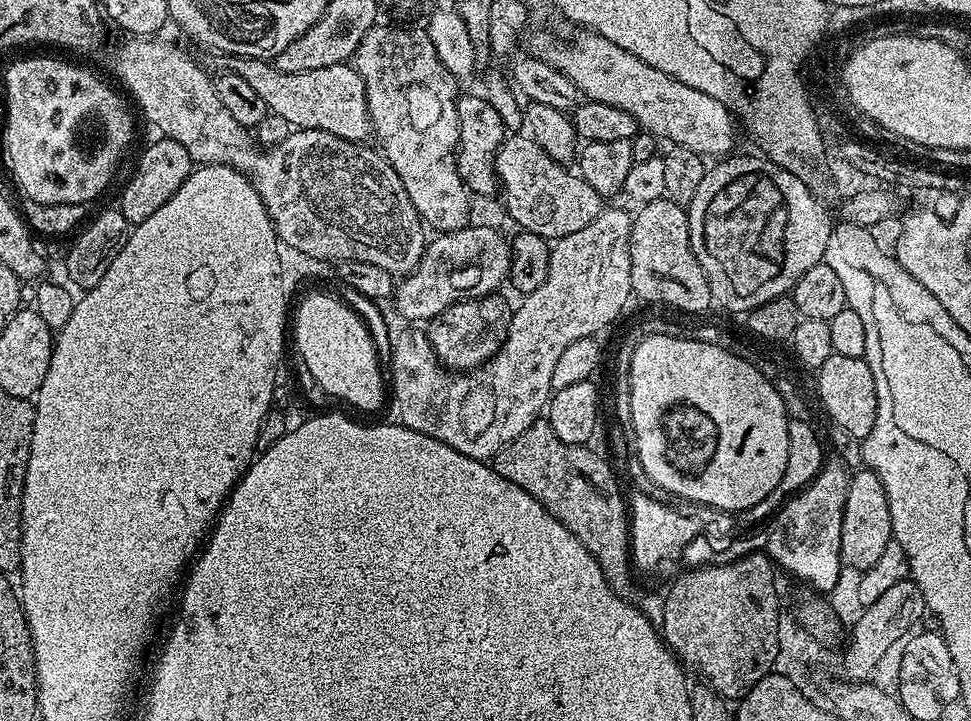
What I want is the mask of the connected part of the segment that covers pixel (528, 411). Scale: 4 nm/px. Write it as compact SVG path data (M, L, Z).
M605 207L603 212L598 214L598 218L594 218L594 222L590 222L590 226L585 226L583 230L574 230L574 234L562 237L561 240L555 241L551 245L552 253L550 254L550 270L546 274L546 282L542 282L542 286L538 286L538 290L527 293L523 297L524 300L520 305L515 305L512 313L512 321L508 327L508 336L504 340L504 345L495 352L489 360L481 364L479 368L473 368L467 372L458 372L449 370L441 364L440 360L434 354L434 350L430 346L427 335L423 331L420 332L400 332L392 336L392 359L390 367L392 367L392 380L390 376L390 404L396 407L395 419L403 428L414 430L418 434L426 434L430 438L434 438L438 442L442 442L446 446L450 446L454 450L458 450L458 454L466 454L475 460L487 461L495 456L498 450L502 450L510 442L514 442L514 438L518 438L518 434L522 434L528 428L536 423L538 417L545 411L546 405L554 391L552 387L552 379L554 378L554 366L558 362L558 358L566 351L566 346L572 345L587 336L595 337L596 332L600 332L624 307L628 304L628 296L633 295L632 279L630 278L630 230L632 229L632 216L624 213L620 208Z

